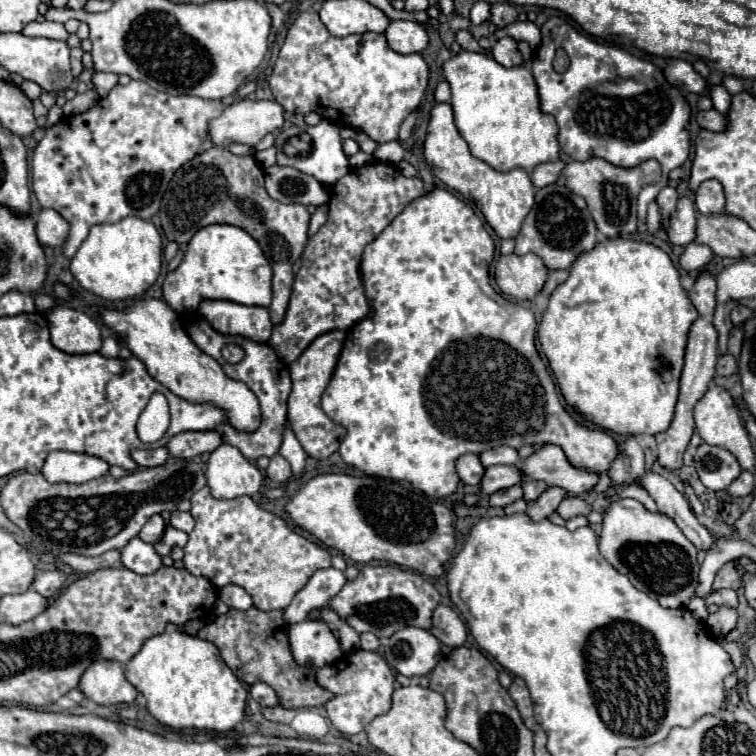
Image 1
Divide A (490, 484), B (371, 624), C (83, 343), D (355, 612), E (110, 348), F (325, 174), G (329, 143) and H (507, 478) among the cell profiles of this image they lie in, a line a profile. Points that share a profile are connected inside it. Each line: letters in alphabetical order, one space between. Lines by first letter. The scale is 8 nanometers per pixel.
A H
B D
C
E
F G

